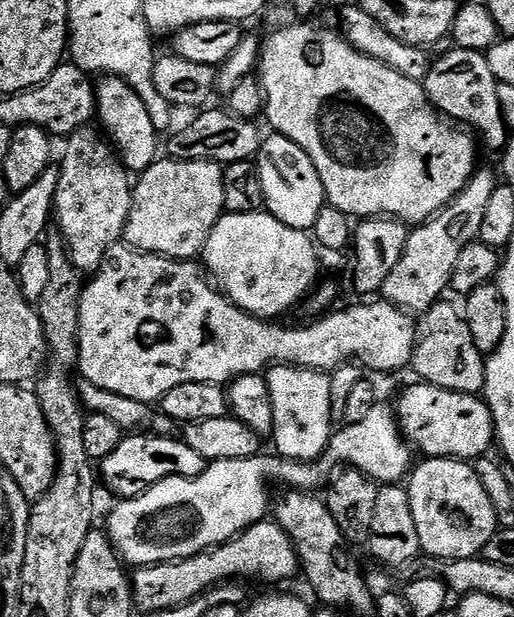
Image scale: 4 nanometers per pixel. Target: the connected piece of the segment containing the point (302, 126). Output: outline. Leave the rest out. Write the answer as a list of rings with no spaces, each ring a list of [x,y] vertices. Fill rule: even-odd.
[[[289,24],[286,28],[271,33],[269,37],[264,37],[259,61],[259,83],[265,97],[264,119],[269,119],[274,133],[286,136],[288,140],[298,144],[311,158],[325,187],[328,207],[343,210],[351,218],[385,217],[396,218],[409,226],[424,224],[425,221],[442,212],[454,198],[460,196],[462,190],[468,186],[478,171],[477,144],[473,141],[474,133],[464,127],[454,126],[448,119],[442,118],[437,109],[433,107],[433,101],[426,94],[422,81],[403,78],[403,74],[399,74],[393,68],[388,68],[386,64],[381,64],[378,60],[373,60],[370,56],[364,56],[345,39],[344,35],[334,32],[329,28],[324,28],[321,24]]]

